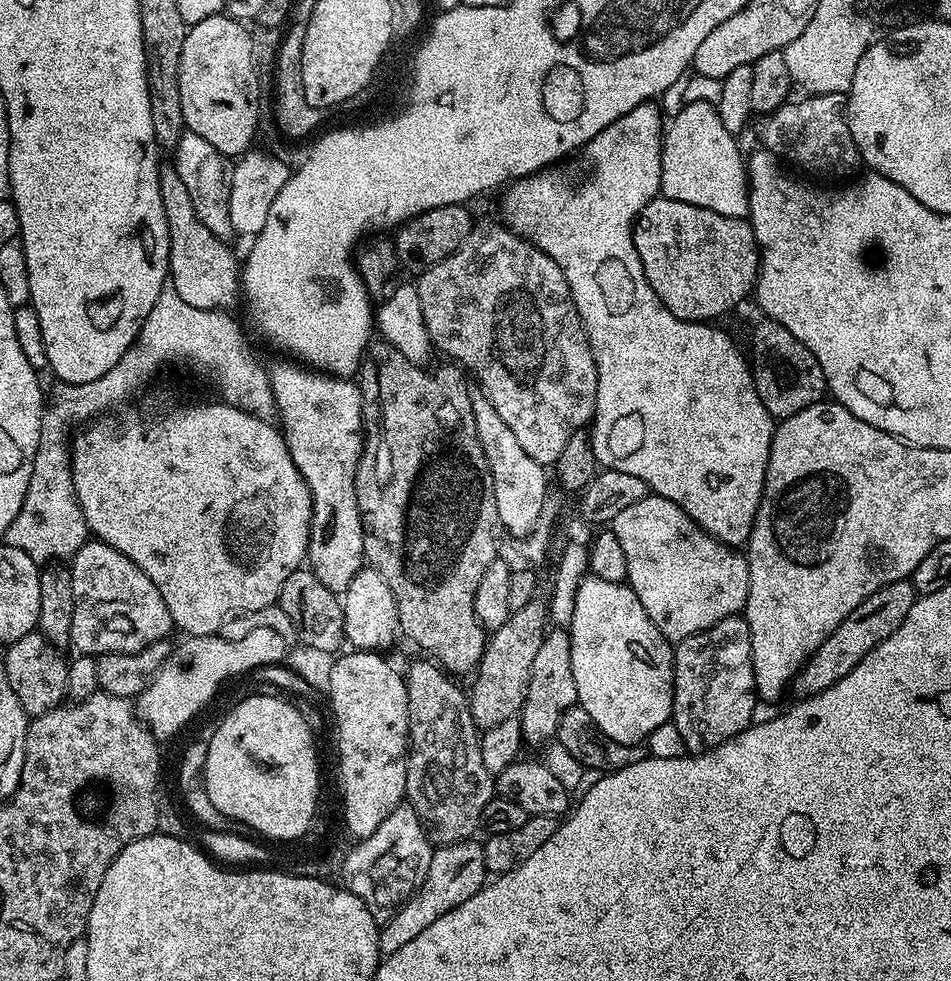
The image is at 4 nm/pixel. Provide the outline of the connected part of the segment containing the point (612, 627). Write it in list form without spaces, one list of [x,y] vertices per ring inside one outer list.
[[[591,574],[584,577],[574,598],[574,616],[566,631],[570,638],[570,662],[574,670],[574,686],[578,686],[576,704],[590,714],[601,737],[616,744],[647,741],[658,726],[669,723],[672,714],[673,645],[650,622],[638,594],[627,583],[606,582]]]

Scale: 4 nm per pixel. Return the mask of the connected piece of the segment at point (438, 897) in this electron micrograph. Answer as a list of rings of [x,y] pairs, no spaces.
[[[479,839],[437,847],[430,858],[430,870],[426,870],[426,878],[419,888],[387,917],[389,920],[385,924],[383,921],[380,928],[381,953],[387,954],[406,946],[406,942],[422,934],[426,926],[438,922],[442,914],[454,910],[454,906],[462,906],[466,898],[474,898],[474,894],[478,894],[478,890],[484,887],[488,875],[484,846]]]

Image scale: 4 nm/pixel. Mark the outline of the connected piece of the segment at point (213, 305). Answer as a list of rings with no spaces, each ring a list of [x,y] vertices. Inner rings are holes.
[[[196,210],[186,212],[182,222],[169,222],[168,224],[168,275],[170,277],[171,291],[176,292],[182,302],[202,310],[232,310],[235,309],[236,299],[242,296],[242,264],[227,248],[225,241],[215,236],[208,227],[198,218]]]

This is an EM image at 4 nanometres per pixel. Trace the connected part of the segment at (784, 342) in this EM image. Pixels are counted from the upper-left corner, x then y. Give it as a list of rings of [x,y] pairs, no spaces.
[[[764,318],[761,321],[752,332],[750,367],[762,406],[766,406],[774,418],[783,418],[825,399],[828,383],[822,374],[822,366],[818,366],[818,358],[814,358],[812,351],[802,346],[802,342],[798,342],[798,338],[794,338],[794,334],[777,320]]]

